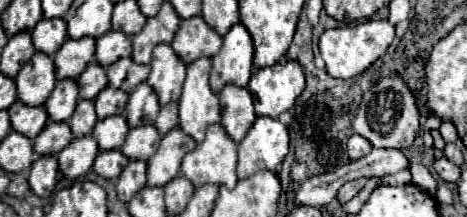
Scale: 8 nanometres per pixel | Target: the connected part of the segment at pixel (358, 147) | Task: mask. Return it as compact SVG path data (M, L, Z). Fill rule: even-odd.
M354 133L354 135L348 139L348 155L350 155L352 161L368 155L370 149L372 149L372 143L370 143L366 137L358 135L358 133Z

